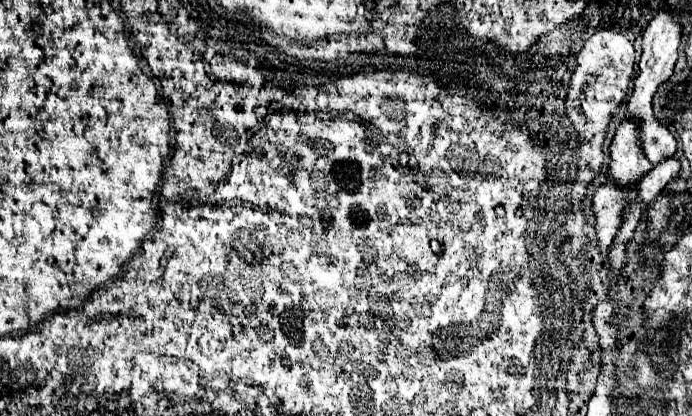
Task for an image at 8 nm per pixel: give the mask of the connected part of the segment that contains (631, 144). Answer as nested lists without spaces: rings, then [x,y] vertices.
[[[628,118],[616,130],[610,144],[610,178],[616,184],[630,186],[652,168],[640,146],[640,128],[642,124],[636,118]]]

